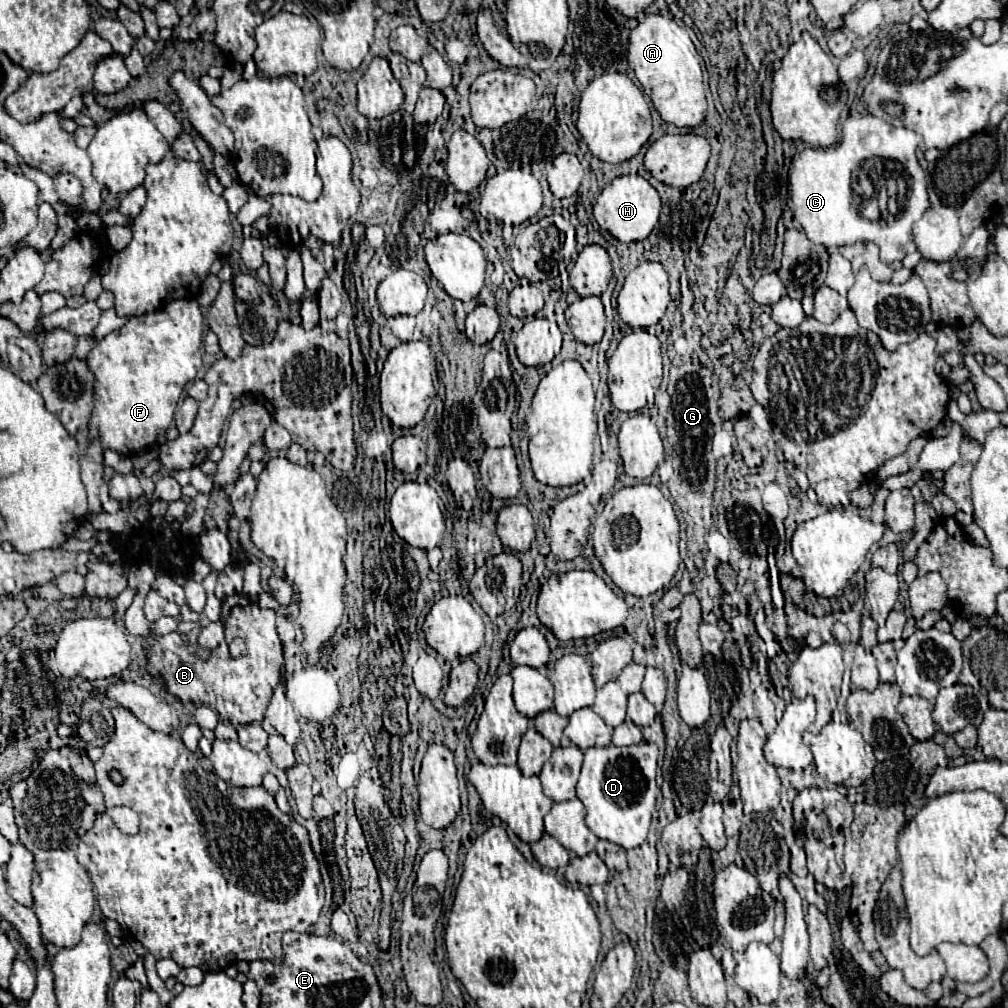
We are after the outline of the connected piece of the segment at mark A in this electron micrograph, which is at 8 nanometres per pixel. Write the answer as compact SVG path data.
M648 14L646 20L630 32L628 64L664 122L678 128L694 128L704 120L706 96L702 84L700 54L696 52L688 32L680 28L672 18Z

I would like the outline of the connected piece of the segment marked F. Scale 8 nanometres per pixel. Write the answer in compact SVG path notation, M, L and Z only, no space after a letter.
M184 298L168 302L152 314L134 316L120 330L114 330L106 338L102 338L86 358L88 368L94 374L94 408L90 416L88 436L100 438L104 450L110 448L124 456L134 456L142 448L164 440L164 434L174 420L174 410L186 382L194 380L198 368L202 366L202 328L204 318L200 312L200 304L194 298Z

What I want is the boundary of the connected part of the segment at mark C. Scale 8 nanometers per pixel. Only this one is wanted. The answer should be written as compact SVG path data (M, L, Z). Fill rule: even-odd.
M872 114L860 116L860 118L848 118L844 122L844 134L839 144L828 148L806 148L800 154L794 156L792 164L790 164L790 198L794 204L794 216L796 220L802 224L806 236L814 242L814 244L822 244L826 248L838 248L844 244L854 244L854 242L864 242L870 240L874 244L878 244L880 248L880 260L884 264L890 264L894 260L902 260L906 254L914 252L916 246L912 242L910 236L910 228L916 220L920 220L920 216L926 212L926 208L930 206L928 202L928 192L926 192L926 174L918 164L916 158L916 148L918 148L920 136L904 126L894 126L888 124L886 120L880 120ZM868 158L884 158L884 160L892 160L896 166L896 192L892 194L896 198L898 194L898 182L900 182L900 212L888 220L868 220L860 216L858 206L854 204L854 196L852 196L852 172Z

